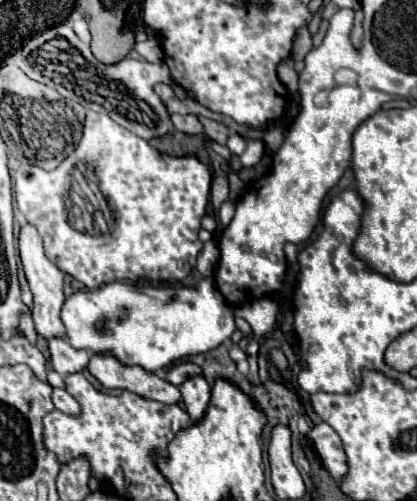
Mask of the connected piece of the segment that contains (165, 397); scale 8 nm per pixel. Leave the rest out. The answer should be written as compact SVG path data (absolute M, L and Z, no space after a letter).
M91 357L87 369L105 389L125 389L143 399L153 399L163 405L181 401L179 387L157 377L155 373L143 373L143 369L139 367L119 365L115 357Z

